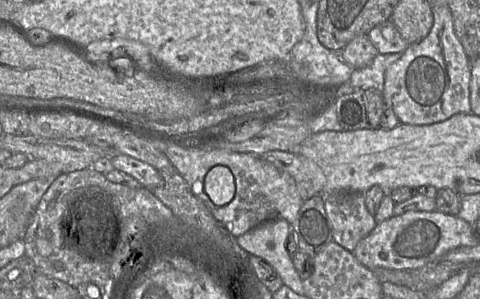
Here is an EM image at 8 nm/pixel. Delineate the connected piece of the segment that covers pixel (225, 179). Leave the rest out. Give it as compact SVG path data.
M215 166L206 175L204 189L216 206L225 206L232 201L236 192L235 178L226 166Z

